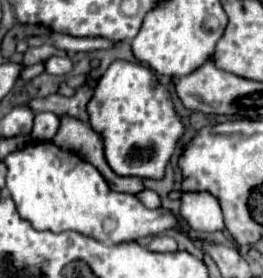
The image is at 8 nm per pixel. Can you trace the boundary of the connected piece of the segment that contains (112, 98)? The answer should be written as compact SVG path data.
M115 60L105 74L99 78L91 100L87 102L89 126L101 136L105 160L117 176L137 176L149 180L161 180L165 176L165 168L179 144L179 138L185 134L185 124L181 116L175 112L173 100L169 98L167 86L159 84L155 72L143 64Z

